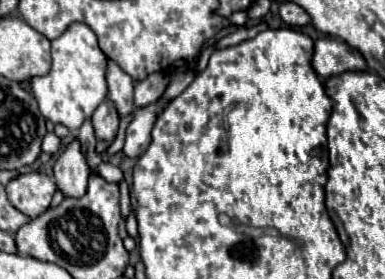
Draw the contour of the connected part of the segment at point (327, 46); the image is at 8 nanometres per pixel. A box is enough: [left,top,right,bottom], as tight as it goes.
[312,38,368,80]

